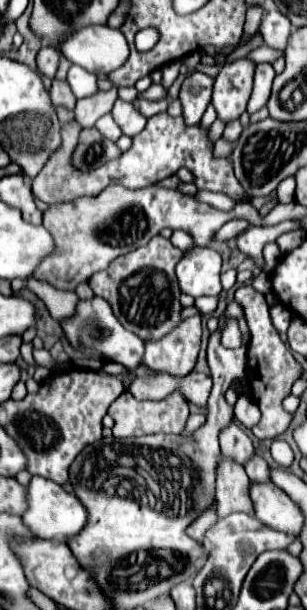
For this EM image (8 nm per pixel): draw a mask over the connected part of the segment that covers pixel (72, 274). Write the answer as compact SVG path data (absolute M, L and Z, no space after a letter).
M119 185L107 187L97 197L83 197L71 203L51 205L43 215L43 227L55 241L55 251L45 257L35 269L35 277L43 279L59 289L75 289L81 281L91 279L95 271L107 267L119 255L133 251L135 247L147 245L163 227L187 231L195 245L211 245L217 229L235 217L247 215L247 203L237 205L233 211L219 211L207 203L183 195L175 189L163 189L159 185L143 189L127 189Z

